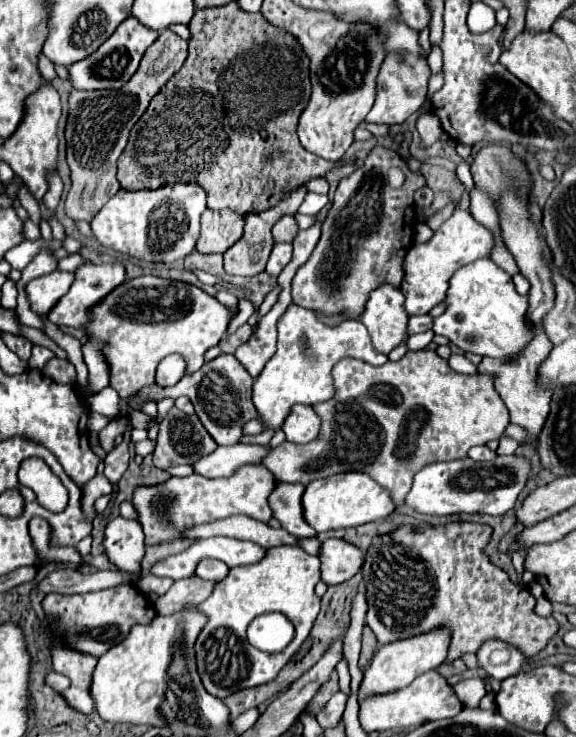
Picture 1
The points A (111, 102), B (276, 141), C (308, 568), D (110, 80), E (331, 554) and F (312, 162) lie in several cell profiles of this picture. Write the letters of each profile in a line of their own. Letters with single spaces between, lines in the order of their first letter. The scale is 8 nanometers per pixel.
A
B F
C
D
E

